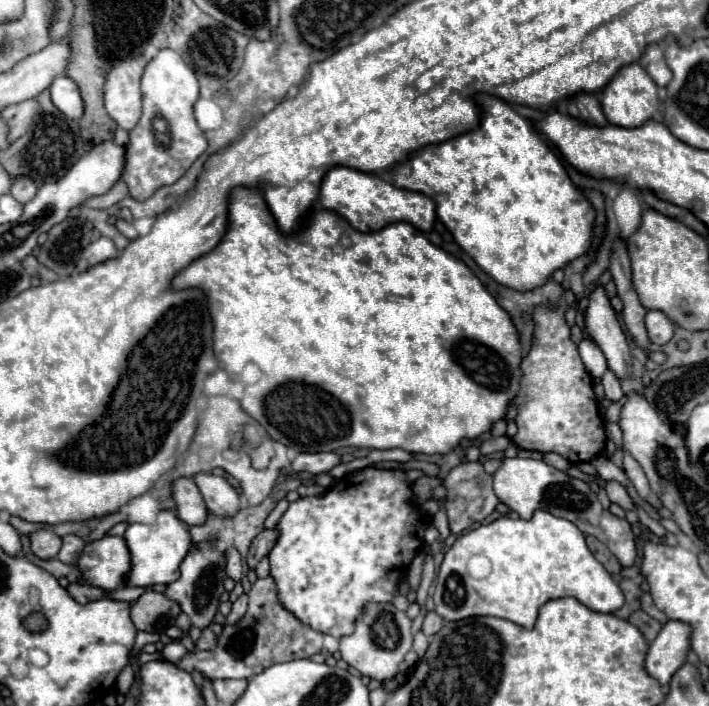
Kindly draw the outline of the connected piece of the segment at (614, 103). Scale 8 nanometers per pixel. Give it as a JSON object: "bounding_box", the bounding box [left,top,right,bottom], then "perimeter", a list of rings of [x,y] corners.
{"bounding_box":[600,65,660,127],"perimeter":[[[626,65],[622,67],[616,77],[604,87],[600,95],[602,111],[606,113],[608,123],[618,127],[640,127],[646,121],[654,119],[660,111],[660,97],[658,97],[658,85],[648,77],[648,73],[638,65]]]}

